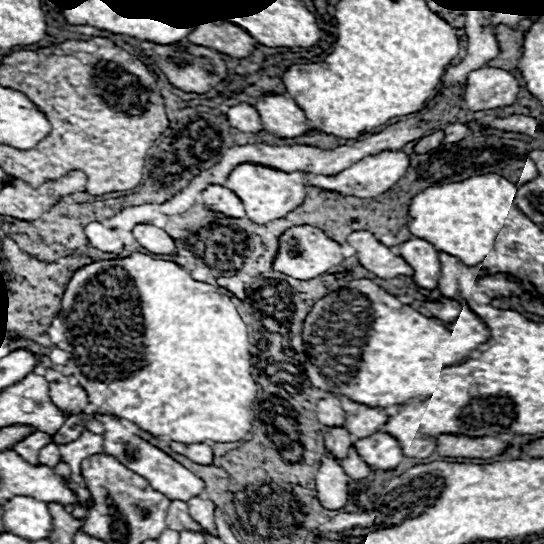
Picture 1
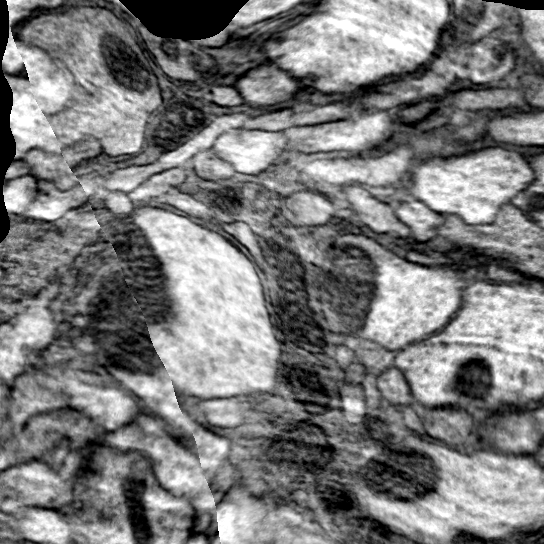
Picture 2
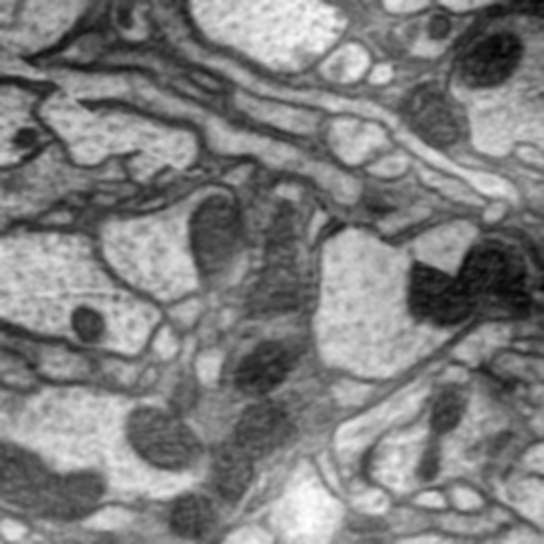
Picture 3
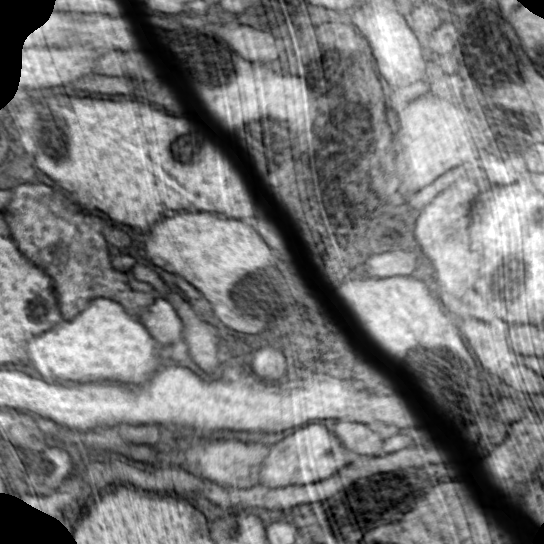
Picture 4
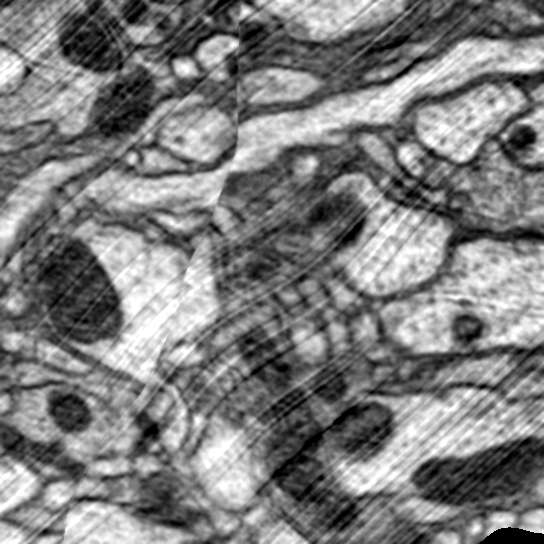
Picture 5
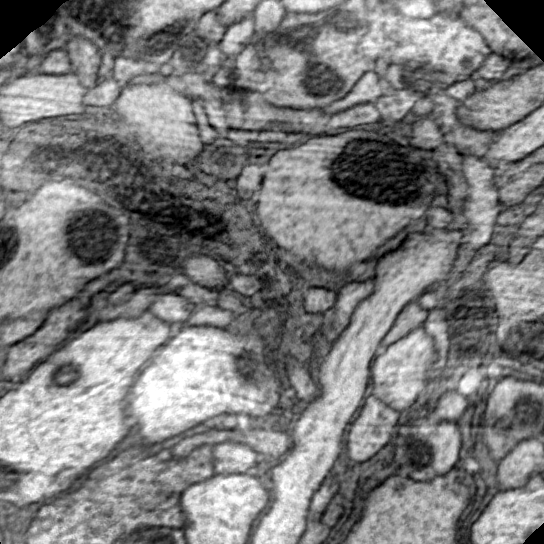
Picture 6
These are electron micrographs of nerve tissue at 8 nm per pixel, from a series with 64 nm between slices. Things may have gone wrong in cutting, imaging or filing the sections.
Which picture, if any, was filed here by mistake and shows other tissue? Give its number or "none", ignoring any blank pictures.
none

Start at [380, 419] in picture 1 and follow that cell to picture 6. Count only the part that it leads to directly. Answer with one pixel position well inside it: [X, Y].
[213, 316]

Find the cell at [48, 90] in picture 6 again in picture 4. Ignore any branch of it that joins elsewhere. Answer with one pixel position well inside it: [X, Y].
[400, 56]

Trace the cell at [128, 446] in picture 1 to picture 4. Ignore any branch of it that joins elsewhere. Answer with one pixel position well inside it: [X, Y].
[458, 267]

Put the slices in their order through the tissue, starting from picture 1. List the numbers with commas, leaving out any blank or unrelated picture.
1, 2, 3, 4, 5, 6

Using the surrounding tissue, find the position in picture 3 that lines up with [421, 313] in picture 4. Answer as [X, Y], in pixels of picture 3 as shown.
[403, 350]

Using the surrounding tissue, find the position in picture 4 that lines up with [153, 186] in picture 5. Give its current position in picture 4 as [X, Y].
[384, 412]

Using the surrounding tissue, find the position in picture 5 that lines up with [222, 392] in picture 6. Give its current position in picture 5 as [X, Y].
[383, 217]

